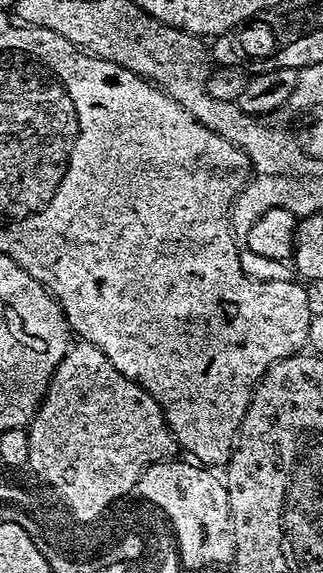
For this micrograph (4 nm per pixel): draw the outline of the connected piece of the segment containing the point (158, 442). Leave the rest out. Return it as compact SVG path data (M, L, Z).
M83 342L69 347L68 355L64 356L59 367L56 368L56 373L53 376L49 392L44 396L44 402L40 405L39 411L32 418L32 423L27 429L28 442L32 445L32 461L39 473L52 481L52 484L57 484L59 488L64 488L63 493L66 494L68 501L74 504L76 508L84 509L85 514L103 510L104 504L109 504L112 497L120 496L121 491L129 487L130 482L133 482L138 477L138 466L143 466L146 463L146 458L165 457L171 453L174 448L174 439L171 429L168 428L168 422L164 417L164 413L158 410L156 399L148 395L147 390L140 384L133 384L133 380L124 377L111 364L110 358L106 358L106 354L102 354L102 350L93 348L91 344Z

